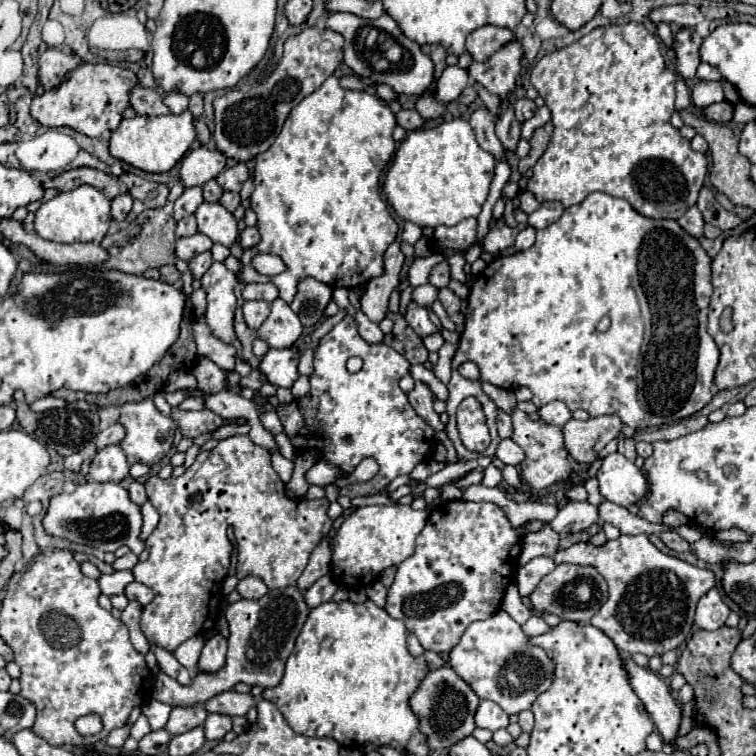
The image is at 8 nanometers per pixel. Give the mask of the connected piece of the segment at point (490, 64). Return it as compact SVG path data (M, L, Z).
M510 42L504 48L500 48L490 60L482 64L472 62L468 72L474 82L482 84L502 102L508 102L510 92L516 88L516 80L520 74L520 60L522 60L520 42Z

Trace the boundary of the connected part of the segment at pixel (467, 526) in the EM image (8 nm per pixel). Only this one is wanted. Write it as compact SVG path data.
M426 488L424 500L434 510L416 538L414 556L396 570L394 584L388 588L386 612L402 620L426 650L446 656L470 622L486 620L500 608L508 588L504 584L522 550L522 538L538 532L546 522L530 520L514 528L506 512L492 502L452 500L440 504L440 488Z

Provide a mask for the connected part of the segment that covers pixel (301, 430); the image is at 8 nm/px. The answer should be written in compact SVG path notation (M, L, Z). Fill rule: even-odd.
M344 316L342 322L338 322L324 338L320 338L316 352L314 352L314 372L310 376L310 394L302 398L294 398L290 404L278 404L276 412L282 420L284 434L288 434L290 442L294 444L296 452L308 452L314 448L320 454L320 460L336 466L342 476L352 474L352 470L360 464L362 458L370 456L378 462L380 470L374 476L374 480L350 484L350 494L342 494L348 498L356 496L372 496L372 494L384 494L386 486L400 474L410 474L416 464L428 462L432 458L436 438L434 430L414 412L414 408L408 402L406 392L400 390L398 382L402 376L410 374L410 362L398 354L394 348L386 346L384 342L368 344L360 338L358 328L354 324L352 316ZM350 356L360 356L364 360L364 366L360 372L350 374L346 370L346 362Z

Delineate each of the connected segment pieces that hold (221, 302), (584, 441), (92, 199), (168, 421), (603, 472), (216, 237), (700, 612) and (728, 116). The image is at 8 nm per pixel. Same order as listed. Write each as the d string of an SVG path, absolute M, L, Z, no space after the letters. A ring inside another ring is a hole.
M214 262L206 274L200 278L202 288L206 292L206 324L212 334L224 344L234 346L238 352L242 350L240 340L234 334L234 312L236 312L236 294L234 288L238 278L230 272L222 262Z
M598 416L590 420L568 420L564 424L564 442L570 456L576 462L592 464L598 452L614 440L622 430L622 420L618 416Z
M78 186L70 192L60 192L56 198L42 202L36 210L34 230L40 238L60 244L74 242L102 242L110 224L110 200L92 186Z
M150 398L140 400L140 402L122 404L118 422L126 428L126 436L120 442L120 448L124 450L130 464L148 464L148 466L152 466L152 464L160 462L172 450L174 434L176 434L178 424L176 424L176 420L172 420L172 416L160 414Z
M618 452L604 458L596 478L600 482L600 494L618 506L632 506L648 492L646 476Z
M218 202L200 204L196 210L196 220L198 220L198 230L206 234L212 242L218 242L230 248L238 238L236 218Z
M712 588L700 598L696 606L696 626L704 630L718 630L720 626L724 626L728 614L730 610L722 602L722 596Z
M718 102L718 104L710 104L710 106L706 106L704 110L702 110L702 114L708 118L708 120L712 120L712 122L720 122L720 124L724 124L724 122L730 122L732 120L732 114L734 114L734 106L730 104L730 102Z

